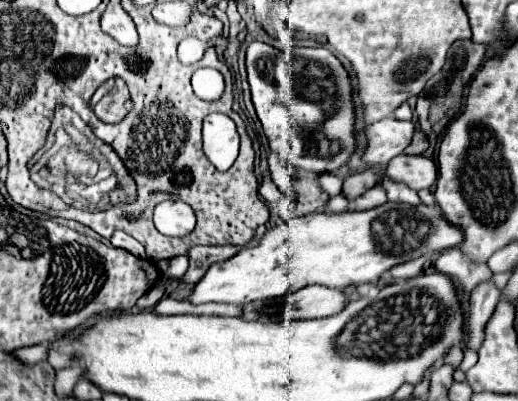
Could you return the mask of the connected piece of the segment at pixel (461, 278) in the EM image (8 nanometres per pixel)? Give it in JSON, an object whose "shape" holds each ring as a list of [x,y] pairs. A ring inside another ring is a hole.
{"shape":[[[459,248],[443,250],[435,260],[433,268],[453,280],[453,284],[463,292],[463,296],[471,296],[475,286],[491,278],[491,270],[487,264],[473,264],[469,262]]]}

